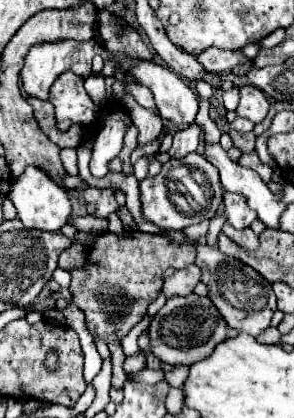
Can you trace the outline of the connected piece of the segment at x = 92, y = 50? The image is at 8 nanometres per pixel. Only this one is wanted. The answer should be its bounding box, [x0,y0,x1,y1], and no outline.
[21,40,105,100]

